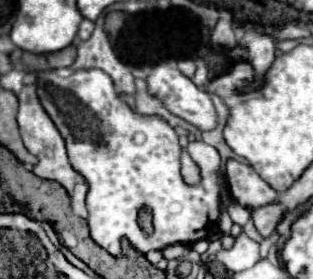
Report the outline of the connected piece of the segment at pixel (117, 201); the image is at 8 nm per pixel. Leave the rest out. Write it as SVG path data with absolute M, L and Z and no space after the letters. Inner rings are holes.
M78 69L72 71L68 77L56 75L56 71L42 71L36 79L36 91L38 99L44 107L44 111L50 115L52 123L60 131L68 159L72 167L86 179L88 183L88 195L86 195L86 207L88 207L88 225L92 239L106 249L110 255L120 257L122 247L120 239L128 239L130 245L140 251L148 253L152 249L162 251L168 245L192 245L200 239L214 237L218 233L218 217L220 217L220 187L218 187L218 169L220 169L220 155L214 147L206 145L204 141L192 141L188 143L188 153L194 159L194 163L202 171L202 183L196 187L190 187L182 181L180 175L180 153L182 147L178 143L176 131L158 115L140 115L134 111L114 89L112 77L104 73L102 69ZM142 207L148 207L154 215L154 235L144 235L144 231L138 227L138 211Z

